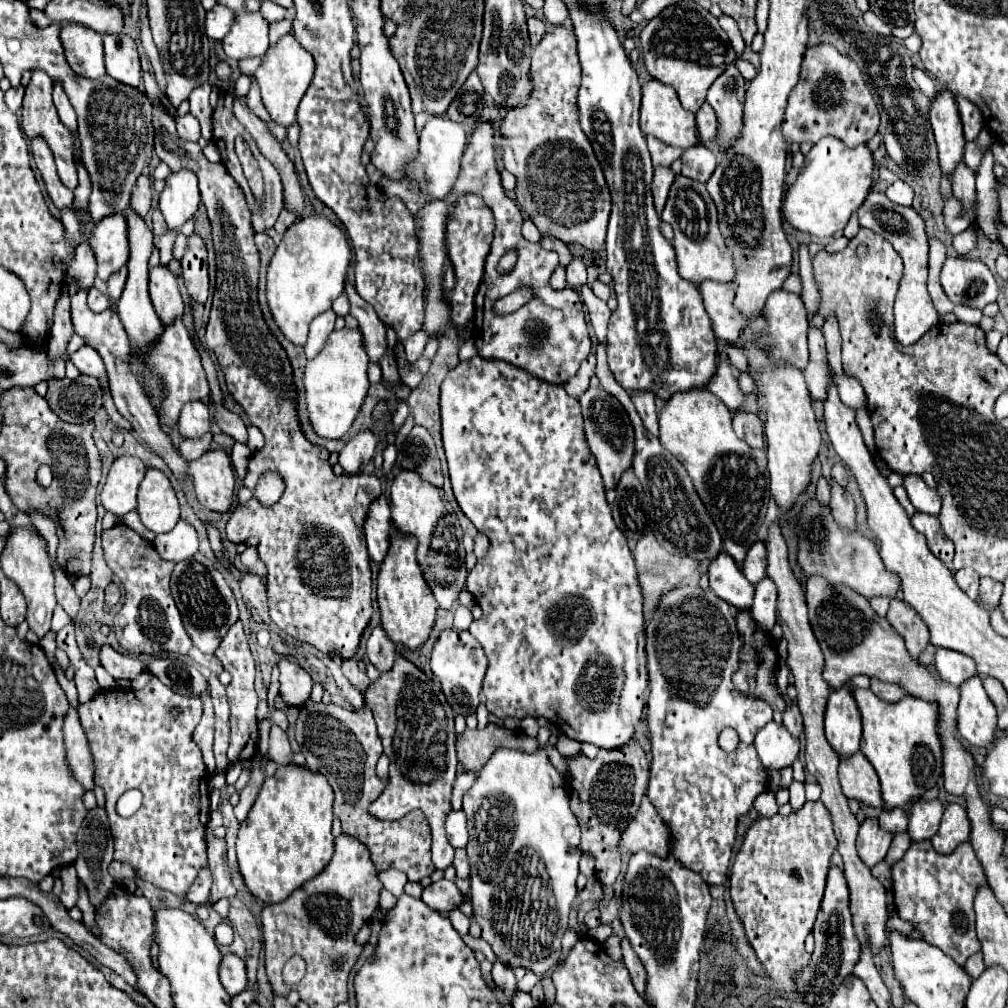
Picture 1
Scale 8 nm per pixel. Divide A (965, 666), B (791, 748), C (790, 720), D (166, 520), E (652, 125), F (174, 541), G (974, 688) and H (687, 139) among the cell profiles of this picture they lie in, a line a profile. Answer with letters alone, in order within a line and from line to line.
A
B
C
D
E H
F
G

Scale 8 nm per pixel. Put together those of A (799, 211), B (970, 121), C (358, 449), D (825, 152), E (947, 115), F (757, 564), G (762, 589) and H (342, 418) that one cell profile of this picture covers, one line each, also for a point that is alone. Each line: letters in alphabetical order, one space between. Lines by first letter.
A D
B
C
E
F
G
H

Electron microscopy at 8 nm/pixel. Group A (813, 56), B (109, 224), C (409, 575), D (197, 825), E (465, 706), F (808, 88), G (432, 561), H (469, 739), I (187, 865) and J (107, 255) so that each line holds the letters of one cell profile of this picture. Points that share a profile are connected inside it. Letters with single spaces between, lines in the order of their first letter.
A F
B J
C
D I
E
G
H

